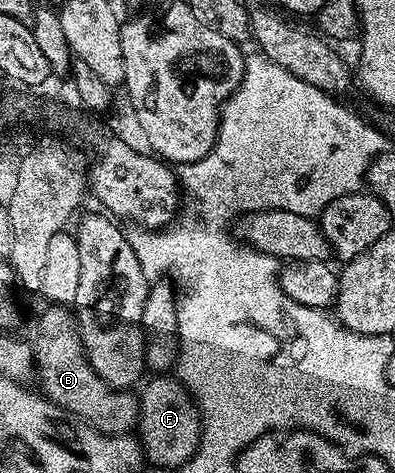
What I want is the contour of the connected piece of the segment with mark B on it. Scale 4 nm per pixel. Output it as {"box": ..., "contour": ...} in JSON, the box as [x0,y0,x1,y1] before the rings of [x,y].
{"box":[31,304,139,434],"contour":[[[48,304],[43,308],[47,309],[40,311],[35,321],[35,337],[31,341],[35,368],[41,381],[43,377],[43,396],[97,431],[130,434],[139,424],[139,397],[126,389],[110,389],[105,379],[93,371],[83,349],[79,325],[68,306]]]}

